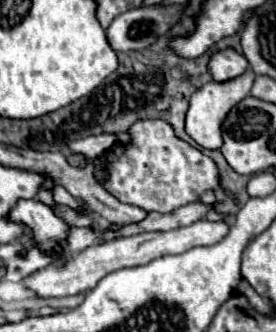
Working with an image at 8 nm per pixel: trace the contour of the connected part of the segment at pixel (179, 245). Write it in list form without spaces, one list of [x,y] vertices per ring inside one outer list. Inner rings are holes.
[[[199,220],[195,224],[183,226],[183,228],[175,228],[169,232],[141,232],[135,236],[127,236],[127,238],[119,238],[119,240],[109,240],[103,244],[93,244],[91,248],[79,252],[77,256],[73,256],[71,260],[65,262],[65,266],[55,266],[49,264],[47,268],[35,272],[35,276],[27,276],[25,286],[33,288],[39,296],[43,298],[51,298],[51,296],[75,296],[83,290],[91,290],[95,288],[95,284],[121,268],[131,268],[131,266],[141,266],[151,262],[153,258],[161,258],[167,254],[181,254],[187,252],[195,246],[207,246],[207,244],[217,244],[225,238],[225,234],[229,232],[227,222],[219,220],[219,222],[209,222],[209,220]]]

